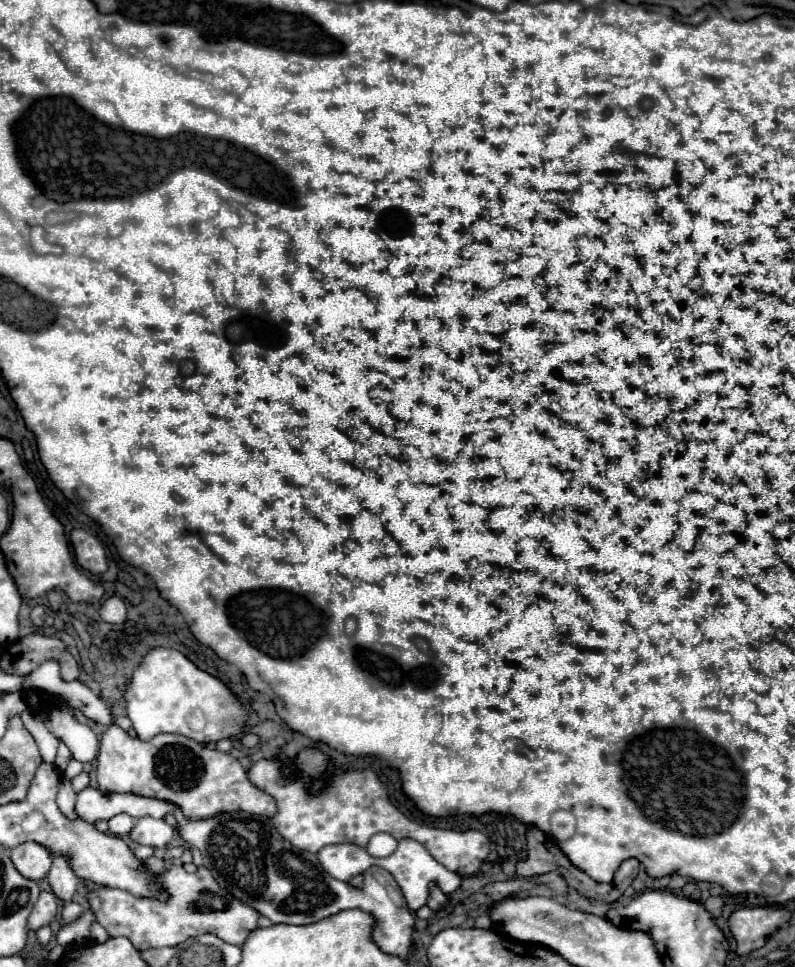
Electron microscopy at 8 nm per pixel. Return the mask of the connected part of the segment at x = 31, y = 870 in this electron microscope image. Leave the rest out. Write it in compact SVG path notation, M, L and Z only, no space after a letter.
M34 841L14 847L10 851L10 859L16 865L16 871L32 881L44 879L50 871L50 865L52 865L50 851Z

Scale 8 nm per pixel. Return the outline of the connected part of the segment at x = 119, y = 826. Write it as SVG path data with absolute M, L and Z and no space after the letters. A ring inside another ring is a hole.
M119 814L108 821L108 833L122 837L131 831L134 824L135 821L132 817L127 814Z

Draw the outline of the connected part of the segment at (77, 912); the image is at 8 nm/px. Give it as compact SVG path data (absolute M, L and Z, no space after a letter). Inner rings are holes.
M72 901L72 903L66 903L64 909L62 909L60 925L68 925L68 923L76 921L84 911L86 911L86 909L84 909L84 905L80 905L80 903L74 903L74 901Z

